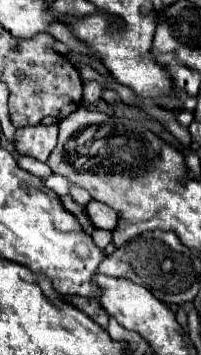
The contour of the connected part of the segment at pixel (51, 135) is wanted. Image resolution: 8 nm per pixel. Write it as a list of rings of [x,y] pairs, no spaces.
[[[56,125],[26,127],[26,129],[18,129],[16,135],[18,135],[18,145],[16,145],[18,153],[30,155],[30,157],[46,163],[52,149],[56,147],[58,127]]]

